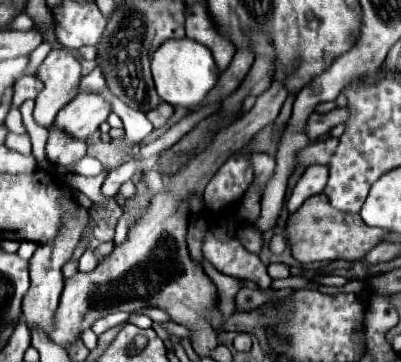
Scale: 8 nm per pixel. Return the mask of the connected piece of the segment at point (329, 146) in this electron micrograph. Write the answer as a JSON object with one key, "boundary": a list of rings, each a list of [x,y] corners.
{"boundary":[[[329,138],[325,142],[313,142],[313,144],[309,144],[307,148],[303,148],[297,154],[297,164],[305,164],[305,166],[311,166],[311,164],[329,164],[331,154],[335,152],[337,144],[339,144],[337,138]]]}

